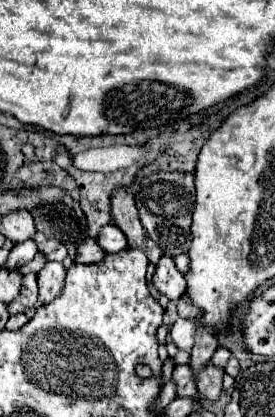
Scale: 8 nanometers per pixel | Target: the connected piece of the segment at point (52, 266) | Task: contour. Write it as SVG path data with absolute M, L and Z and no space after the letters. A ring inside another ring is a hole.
M47 261L47 265L37 273L37 281L39 281L39 303L45 305L51 299L59 297L63 291L63 279L67 275L67 269L63 267L63 263L57 261Z

